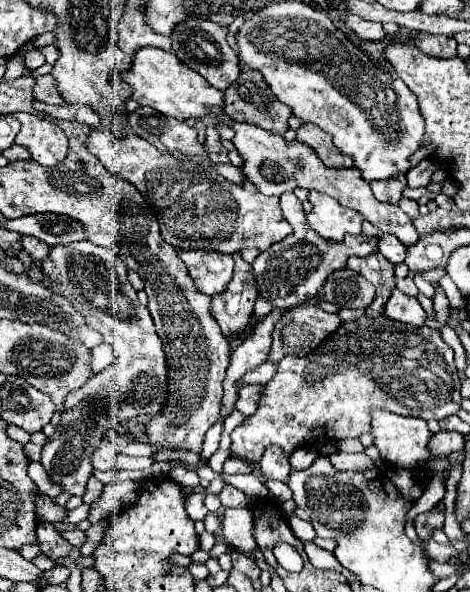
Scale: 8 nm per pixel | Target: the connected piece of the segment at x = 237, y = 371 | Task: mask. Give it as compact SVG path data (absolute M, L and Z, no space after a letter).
M273 309L265 319L261 319L255 327L253 337L247 337L245 343L241 343L233 353L231 353L231 361L229 361L229 369L227 369L227 377L223 381L225 385L225 393L223 393L223 403L221 403L221 411L219 411L219 419L225 419L231 415L233 405L237 401L237 383L243 379L243 375L251 369L255 369L257 365L265 363L269 357L269 345L273 343L271 333L277 321L281 321L283 313L289 309Z

